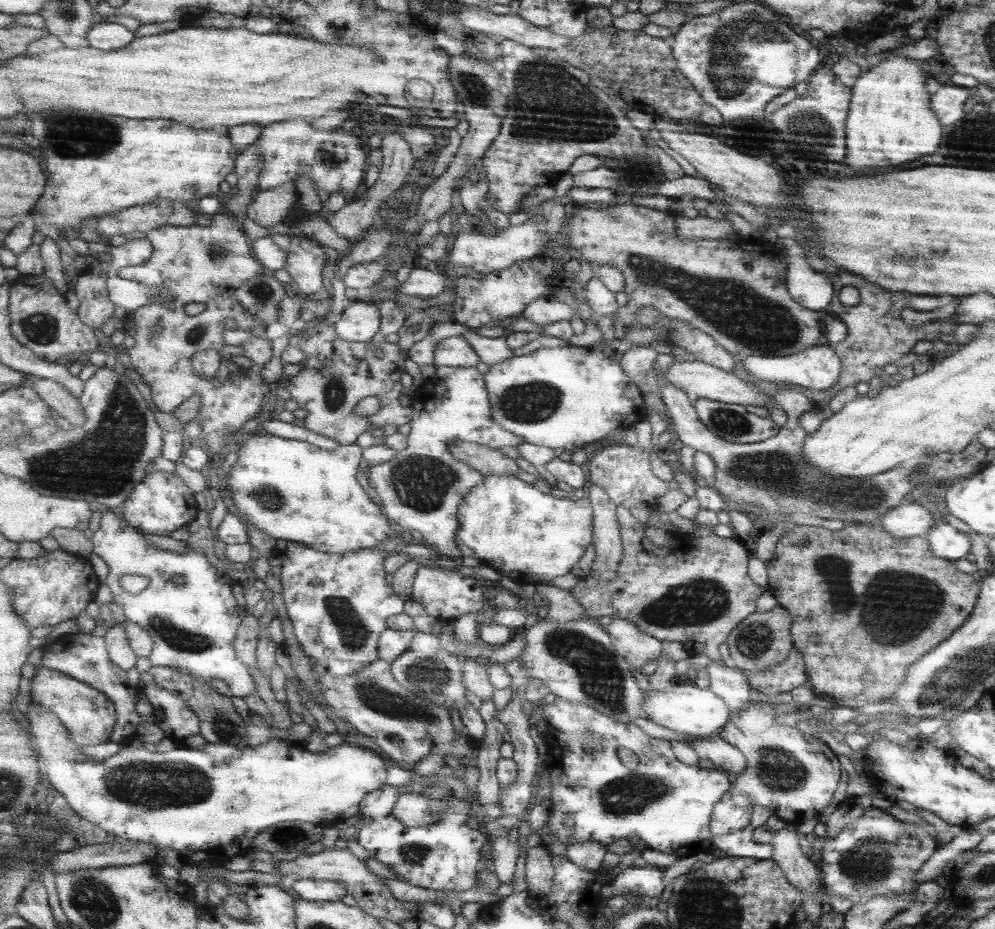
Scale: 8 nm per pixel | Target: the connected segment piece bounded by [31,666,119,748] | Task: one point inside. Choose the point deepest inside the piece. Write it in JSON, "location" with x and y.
{"location":[91,716]}

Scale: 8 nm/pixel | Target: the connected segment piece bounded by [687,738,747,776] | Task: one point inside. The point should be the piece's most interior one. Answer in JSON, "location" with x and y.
{"location":[724,756]}

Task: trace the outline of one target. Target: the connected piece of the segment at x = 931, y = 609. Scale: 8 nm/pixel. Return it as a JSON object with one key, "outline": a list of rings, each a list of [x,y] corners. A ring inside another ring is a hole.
{"outline":[[[845,524],[841,530],[837,532],[829,532],[825,528],[819,526],[793,526],[789,532],[785,532],[777,544],[775,544],[775,554],[773,558],[767,562],[767,590],[773,594],[773,598],[779,602],[781,608],[785,608],[791,616],[793,616],[793,624],[791,624],[791,640],[793,640],[793,650],[797,650],[803,656],[805,662],[805,670],[807,670],[807,684],[811,686],[811,690],[815,692],[817,698],[827,700],[831,706],[837,708],[851,708],[851,710],[859,710],[865,704],[877,704],[877,700],[885,700],[889,698],[899,682],[903,680],[903,670],[905,666],[909,666],[911,662],[915,662],[921,654],[925,654],[927,650],[931,650],[931,646],[937,646],[941,640],[945,640],[955,628],[963,626],[965,618],[969,618],[971,610],[975,608],[977,602],[977,594],[979,594],[979,586],[973,580],[973,576],[963,574],[955,568],[955,562],[949,562],[945,558],[935,556],[929,548],[925,538],[905,538],[905,540],[895,540],[891,538],[887,532],[883,532],[879,526],[875,524]],[[815,634],[817,642],[811,642],[809,636]],[[865,672],[871,672],[875,676],[875,682],[871,688],[865,688],[861,682],[861,676]]]}

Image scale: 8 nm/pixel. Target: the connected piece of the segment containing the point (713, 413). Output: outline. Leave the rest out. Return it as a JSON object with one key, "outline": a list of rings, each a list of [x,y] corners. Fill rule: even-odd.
{"outline":[[[699,398],[695,404],[699,420],[719,438],[731,444],[755,444],[775,438],[777,426],[771,420],[749,414],[743,406]]]}

